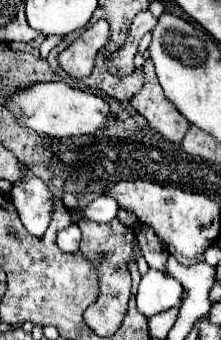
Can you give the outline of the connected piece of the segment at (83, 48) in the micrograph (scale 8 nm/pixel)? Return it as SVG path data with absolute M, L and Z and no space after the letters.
M98 20L94 26L90 26L80 38L76 38L64 52L60 52L58 56L58 62L62 66L64 72L70 72L72 78L86 78L90 72L92 72L92 66L94 66L94 56L96 52L108 42L108 24L104 20Z

